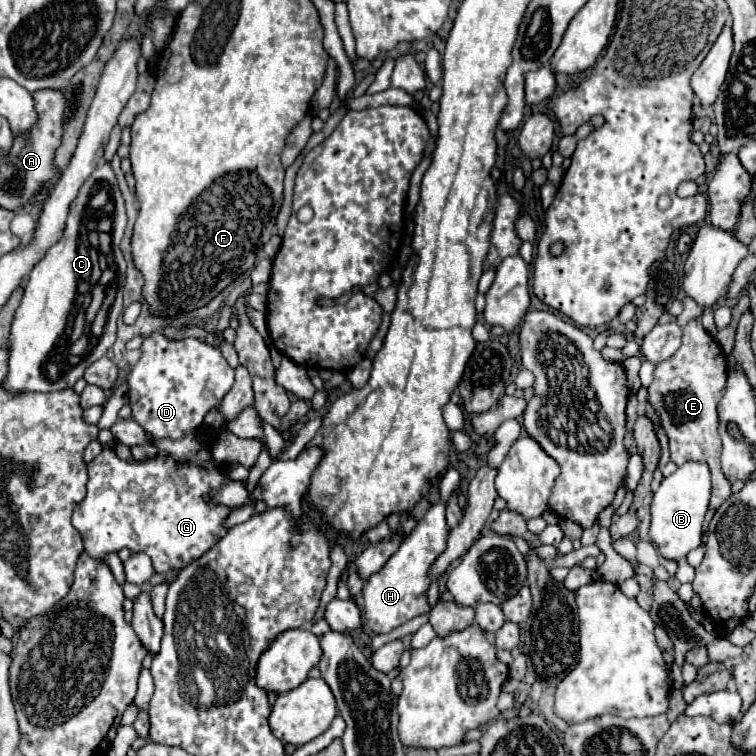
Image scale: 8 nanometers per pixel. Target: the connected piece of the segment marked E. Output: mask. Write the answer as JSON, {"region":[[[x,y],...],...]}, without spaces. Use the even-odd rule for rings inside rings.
{"region":[[[691,320],[683,328],[683,344],[681,348],[663,364],[655,368],[655,380],[649,386],[649,402],[661,416],[661,426],[669,436],[671,460],[675,464],[683,464],[689,460],[707,462],[711,468],[713,490],[709,508],[719,508],[731,496],[731,482],[725,478],[719,454],[719,434],[717,434],[717,404],[719,392],[723,392],[723,380],[727,378],[727,360],[721,352],[719,344],[711,334],[705,332],[699,320]]]}

